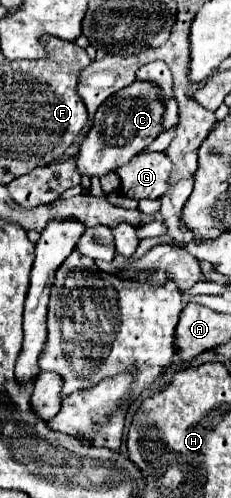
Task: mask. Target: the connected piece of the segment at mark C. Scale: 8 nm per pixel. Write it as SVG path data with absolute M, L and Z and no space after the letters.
M135 80L121 88L95 112L95 122L77 152L79 174L103 176L119 166L127 164L133 156L141 154L161 132L163 132L163 100L159 98L161 88L155 82Z

